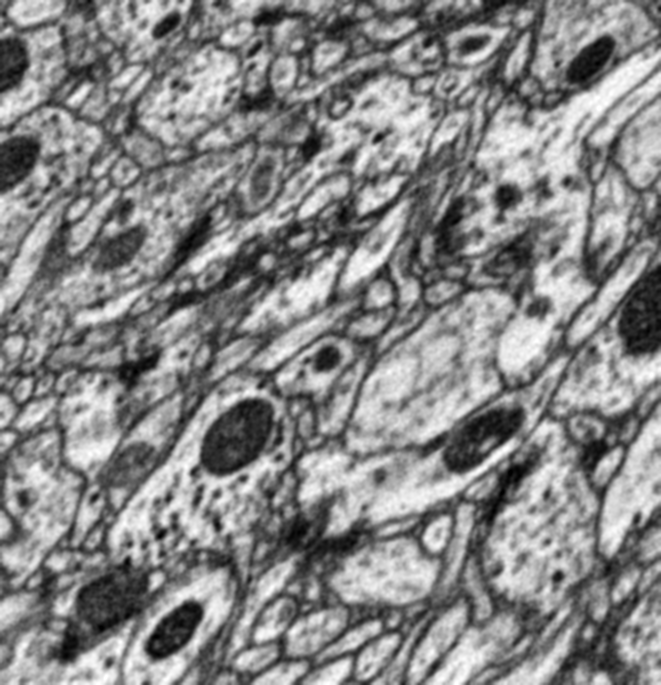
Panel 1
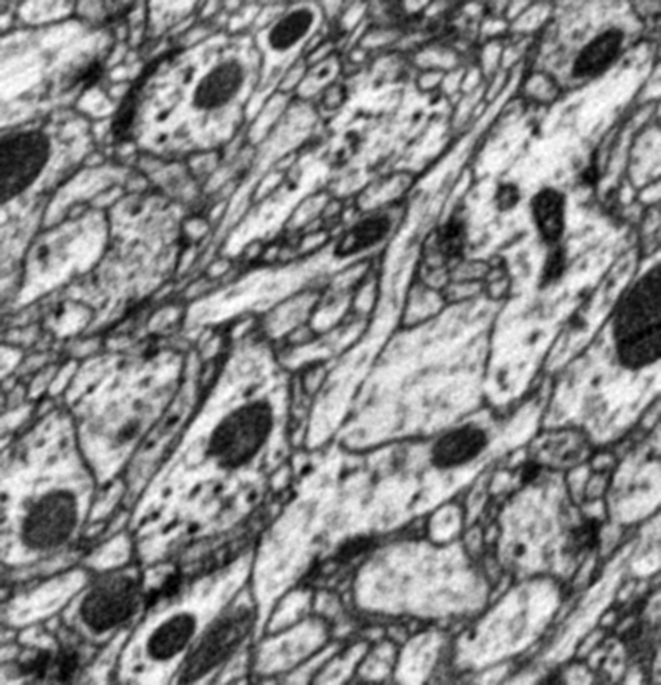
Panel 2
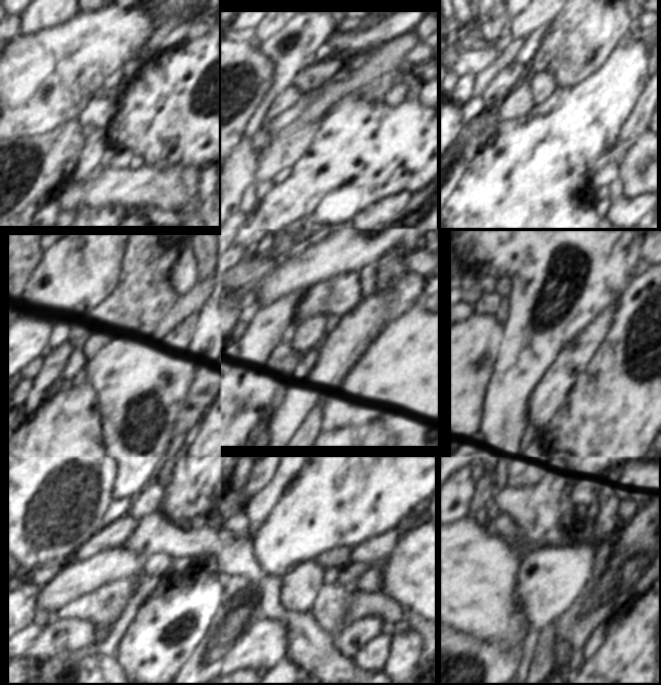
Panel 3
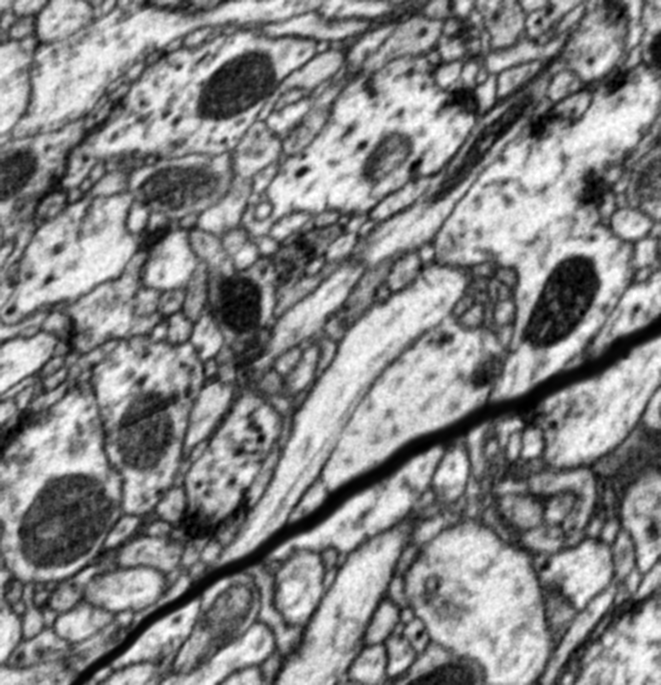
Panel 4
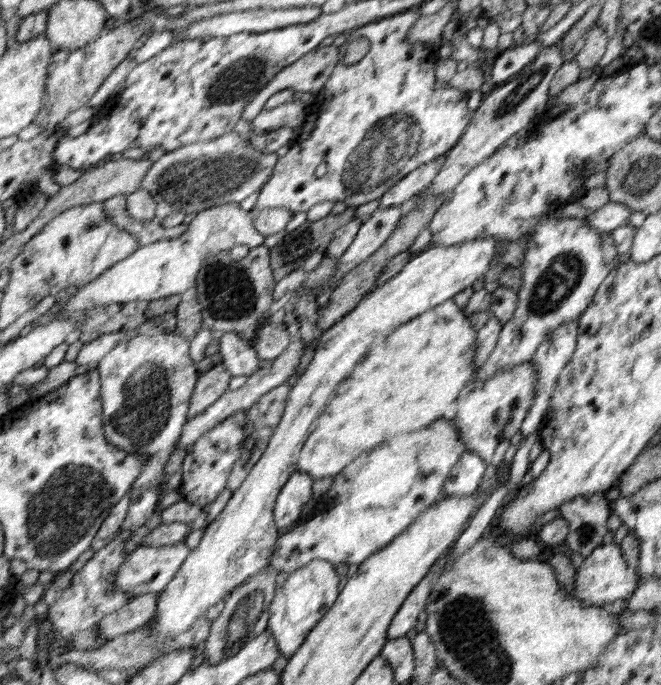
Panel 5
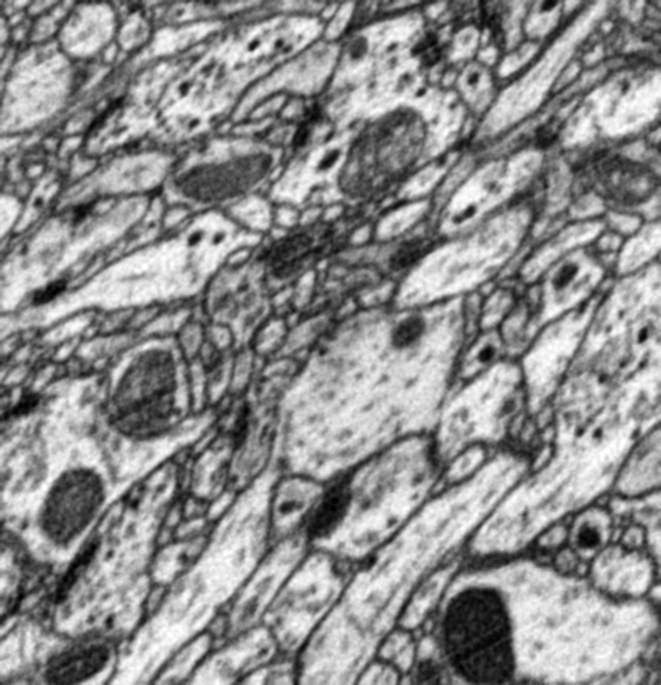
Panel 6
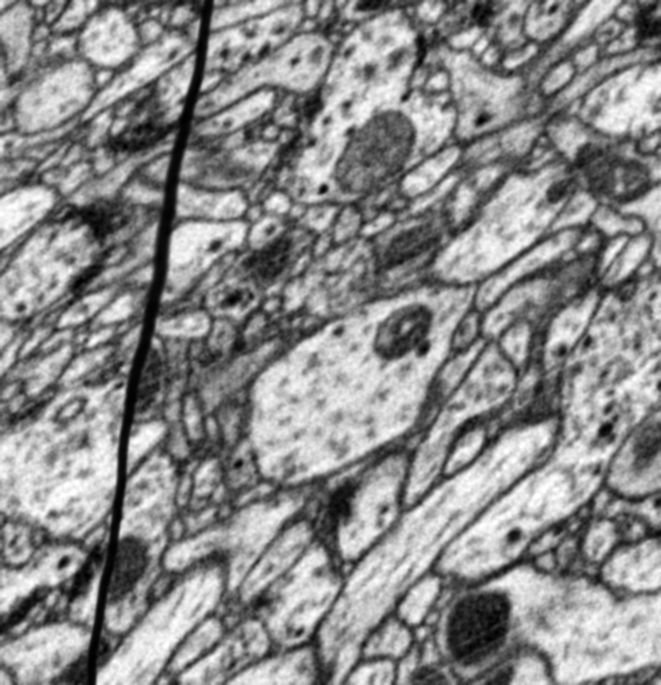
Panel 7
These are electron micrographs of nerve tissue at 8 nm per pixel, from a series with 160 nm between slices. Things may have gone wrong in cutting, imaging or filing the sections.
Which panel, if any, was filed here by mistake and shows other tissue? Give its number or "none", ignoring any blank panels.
none

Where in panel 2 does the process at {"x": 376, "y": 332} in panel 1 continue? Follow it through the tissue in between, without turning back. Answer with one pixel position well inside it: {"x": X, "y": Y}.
{"x": 332, "y": 345}

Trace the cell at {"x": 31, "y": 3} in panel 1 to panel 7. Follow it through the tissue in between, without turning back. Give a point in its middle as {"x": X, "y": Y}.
{"x": 109, "y": 39}

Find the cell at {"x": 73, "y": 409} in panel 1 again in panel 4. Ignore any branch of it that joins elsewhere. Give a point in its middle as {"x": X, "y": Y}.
{"x": 145, "y": 392}

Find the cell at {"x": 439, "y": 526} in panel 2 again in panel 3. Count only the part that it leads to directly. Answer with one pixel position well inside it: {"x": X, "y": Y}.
{"x": 454, "y": 499}

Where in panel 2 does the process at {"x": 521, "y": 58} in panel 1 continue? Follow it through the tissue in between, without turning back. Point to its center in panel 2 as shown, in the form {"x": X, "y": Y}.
{"x": 334, "y": 402}

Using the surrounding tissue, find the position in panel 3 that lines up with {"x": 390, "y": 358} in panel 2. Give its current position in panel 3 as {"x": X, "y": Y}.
{"x": 383, "y": 362}

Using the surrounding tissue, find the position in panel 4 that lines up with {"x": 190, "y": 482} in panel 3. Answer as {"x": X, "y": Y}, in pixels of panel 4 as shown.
{"x": 188, "y": 513}

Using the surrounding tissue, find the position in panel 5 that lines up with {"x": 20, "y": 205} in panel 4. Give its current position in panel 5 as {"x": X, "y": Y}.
{"x": 18, "y": 202}

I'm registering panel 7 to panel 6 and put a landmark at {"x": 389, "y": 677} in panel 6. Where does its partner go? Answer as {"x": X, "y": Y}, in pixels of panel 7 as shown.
{"x": 382, "y": 676}

